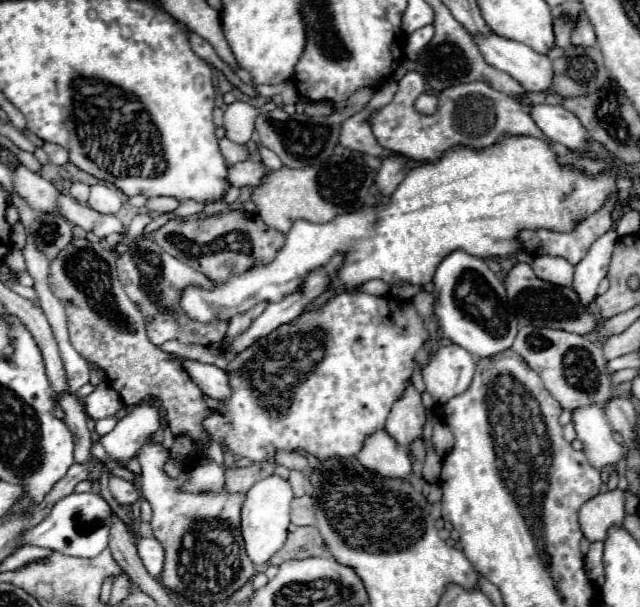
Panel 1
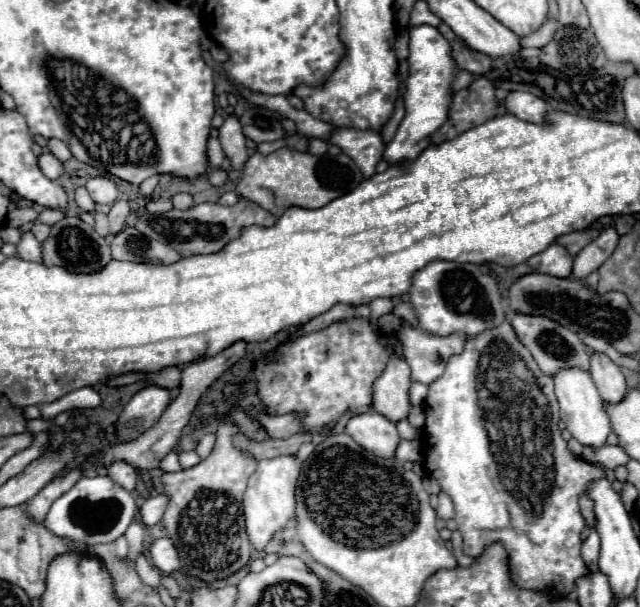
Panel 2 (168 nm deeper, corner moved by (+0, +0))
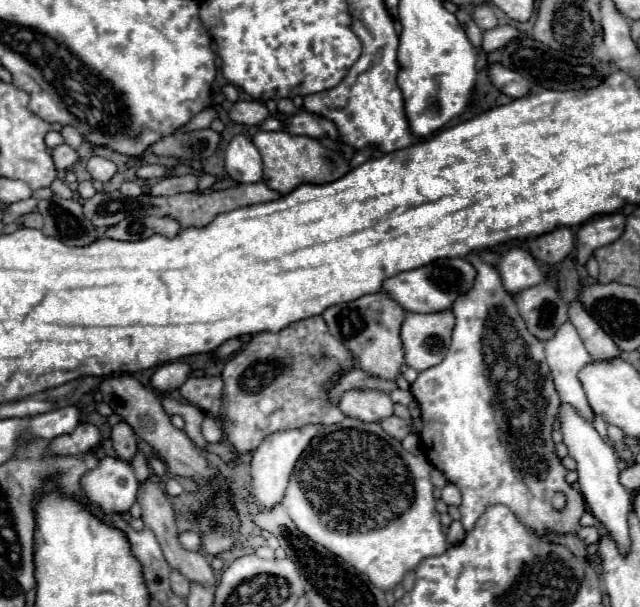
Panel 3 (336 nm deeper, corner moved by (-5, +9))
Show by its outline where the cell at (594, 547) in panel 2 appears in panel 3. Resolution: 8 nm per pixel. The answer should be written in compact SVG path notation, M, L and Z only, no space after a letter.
M586 526L586 528L580 528L578 538L580 538L584 544L596 544L596 542L600 540L600 532L598 532L594 526Z

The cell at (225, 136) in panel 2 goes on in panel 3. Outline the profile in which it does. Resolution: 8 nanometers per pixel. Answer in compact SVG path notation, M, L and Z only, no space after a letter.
M234 136L224 154L228 176L238 182L260 182L262 180L262 160L256 146L246 136Z

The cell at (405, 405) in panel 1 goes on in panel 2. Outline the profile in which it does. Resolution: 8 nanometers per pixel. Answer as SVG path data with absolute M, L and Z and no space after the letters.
M393 355L389 359L387 369L373 385L373 401L377 413L387 417L391 423L407 419L411 411L411 399L409 399L411 383L413 381L409 365L397 355Z

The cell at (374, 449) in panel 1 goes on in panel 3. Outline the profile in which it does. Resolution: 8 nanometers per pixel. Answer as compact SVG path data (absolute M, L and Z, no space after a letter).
M348 390L340 398L340 410L362 422L378 422L386 416L392 416L394 402L388 392L380 390Z

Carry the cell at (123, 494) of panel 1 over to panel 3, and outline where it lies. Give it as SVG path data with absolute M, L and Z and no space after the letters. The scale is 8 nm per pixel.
M118 422L112 428L112 444L114 444L116 454L126 462L130 462L134 458L134 454L138 452L136 434L132 432L132 428L126 422Z

